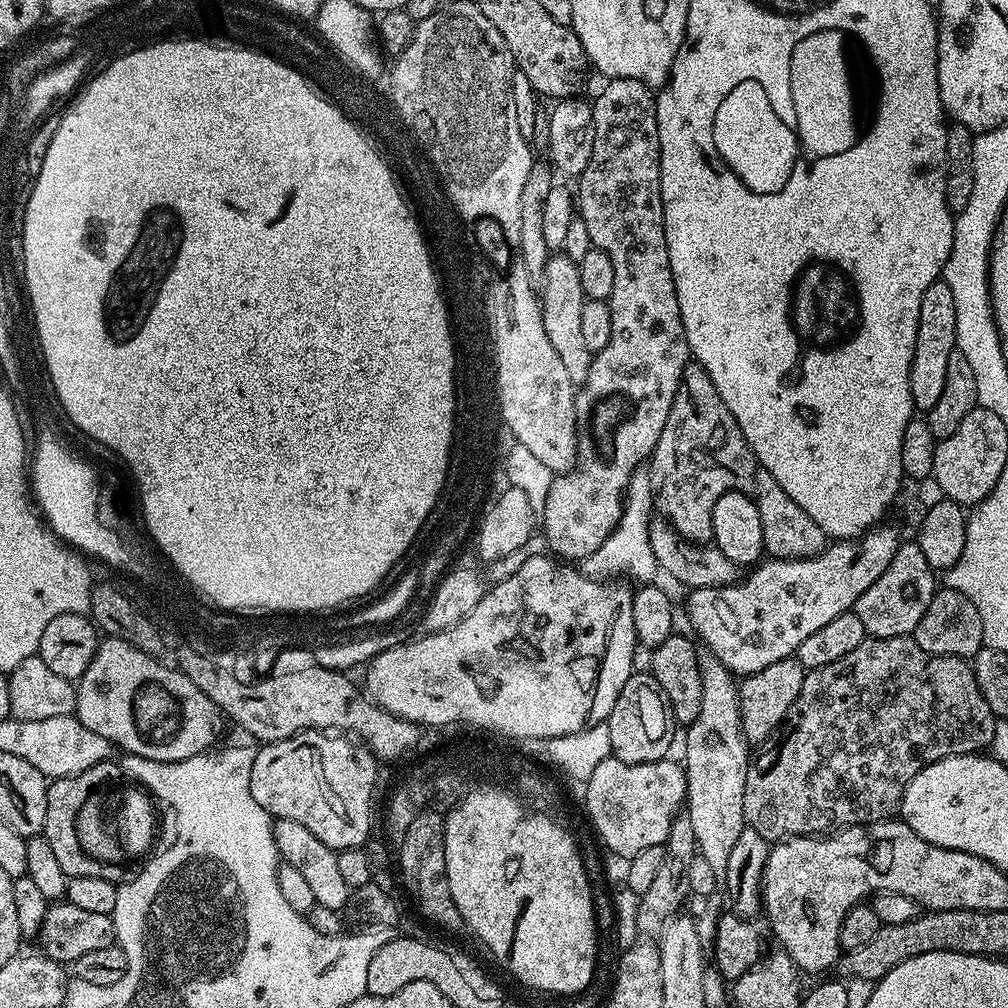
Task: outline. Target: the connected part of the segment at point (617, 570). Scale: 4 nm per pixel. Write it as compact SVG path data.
M636 468L631 475L625 492L624 510L616 524L615 530L610 533L606 541L602 542L598 550L581 561L581 569L585 575L593 579L608 580L618 578L620 574L630 574L640 580L639 583L653 583L659 577L660 571L657 559L650 547L649 526L654 516L655 504L653 502L653 488L650 482L648 468Z

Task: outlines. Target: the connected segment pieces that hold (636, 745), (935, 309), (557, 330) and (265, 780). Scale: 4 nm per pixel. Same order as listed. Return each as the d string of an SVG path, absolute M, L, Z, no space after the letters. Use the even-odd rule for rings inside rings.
M648 670L633 671L626 686L622 686L622 694L618 694L618 702L614 702L614 710L610 710L606 723L610 730L612 755L627 764L645 764L665 759L671 753L668 751L678 731L662 686L658 686Z
M941 278L933 282L926 294L922 294L922 310L918 314L918 334L910 366L910 394L917 413L927 414L938 403L946 383L946 365L954 351L957 351L954 294L950 294L950 286L946 286Z
M563 254L549 255L543 277L538 284L538 297L542 326L546 326L546 334L554 345L554 351L557 352L558 358L562 358L566 374L570 374L570 382L579 386L583 384L590 370L594 354L586 350L586 341L582 338L582 306L586 297L582 282L578 278L576 264L570 257Z
M309 730L285 740L265 743L257 747L256 752L254 766L250 769L250 794L269 816L306 826L318 842L326 842L335 853L347 848L364 848L368 844L372 836L372 795L376 792L378 761L363 743L344 734Z

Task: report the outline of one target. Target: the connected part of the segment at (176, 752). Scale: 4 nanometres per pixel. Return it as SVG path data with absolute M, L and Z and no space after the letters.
M109 636L101 639L90 666L86 666L86 670L80 675L76 684L76 711L74 713L76 719L82 722L82 726L86 726L86 730L94 730L94 734L106 738L124 754L138 755L142 758L154 759L157 762L174 763L207 753L212 748L211 744L216 740L216 727L219 726L220 720L222 721L222 713L214 706L214 702L210 702L210 698L206 698L206 694L202 694L202 690L198 690L198 686L194 686L194 682L190 682L190 678L186 678L186 674L182 674L175 666L167 668L166 665L167 663L155 660L154 657L146 655L142 650L136 649L130 642L122 641L118 637Z

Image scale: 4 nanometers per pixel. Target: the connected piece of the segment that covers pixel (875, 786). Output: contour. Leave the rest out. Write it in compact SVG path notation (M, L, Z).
M911 636L865 638L856 649L850 650L850 654L838 658L838 662L830 662L830 666L825 668L811 669L805 675L802 689L798 690L798 698L794 698L794 706L790 706L774 738L763 741L759 745L760 753L751 757L746 770L744 795L744 818L747 827L758 830L758 834L762 834L766 841L779 842L790 836L814 836L839 829L841 826L877 824L880 820L887 820L899 809L900 800L914 774L921 772L926 765L947 756L970 756L991 749L997 723L996 715L991 712L990 706L986 706L986 698L982 698L982 690L978 690L978 682L969 661L960 660L956 656L930 654L922 650L922 646L918 646L918 642L914 642Z

